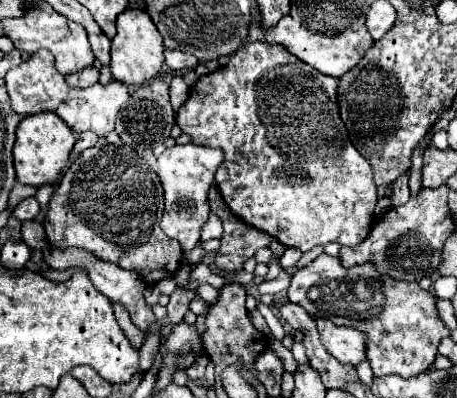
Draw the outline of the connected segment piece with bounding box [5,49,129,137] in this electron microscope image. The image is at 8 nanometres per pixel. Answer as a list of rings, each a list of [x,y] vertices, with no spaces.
[[[41,49],[33,53],[23,65],[17,65],[15,69],[9,69],[5,75],[7,81],[7,93],[11,97],[11,105],[15,113],[21,117],[41,113],[41,111],[53,111],[57,113],[75,133],[93,131],[99,137],[113,131],[115,117],[123,103],[129,99],[127,85],[119,81],[111,81],[107,85],[95,83],[87,89],[73,89],[65,83],[65,77],[55,69],[55,61],[47,49]]]

